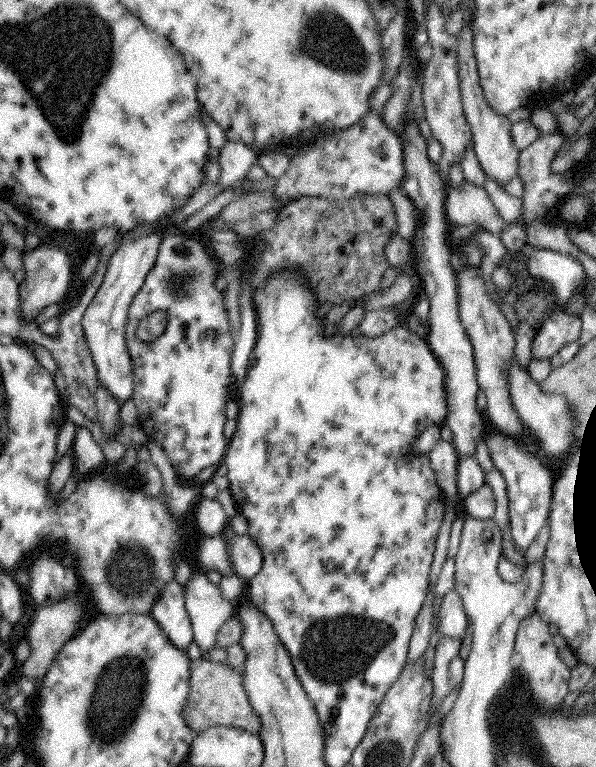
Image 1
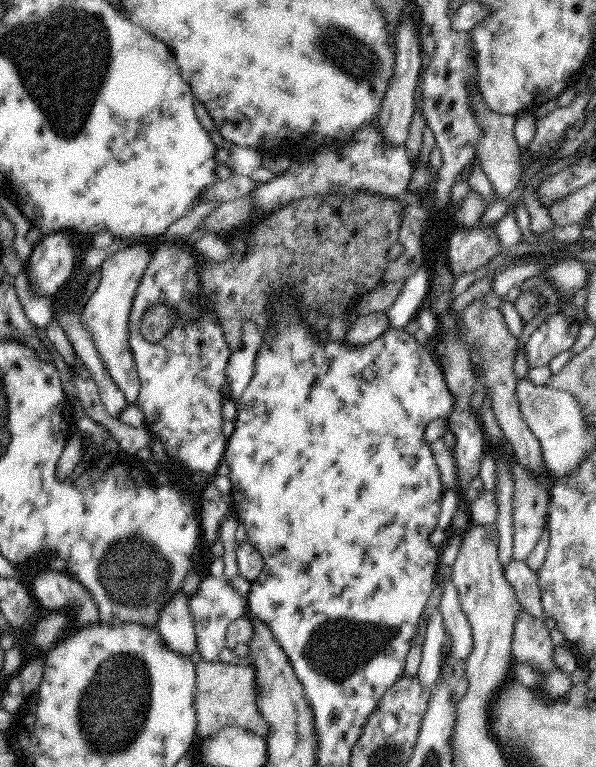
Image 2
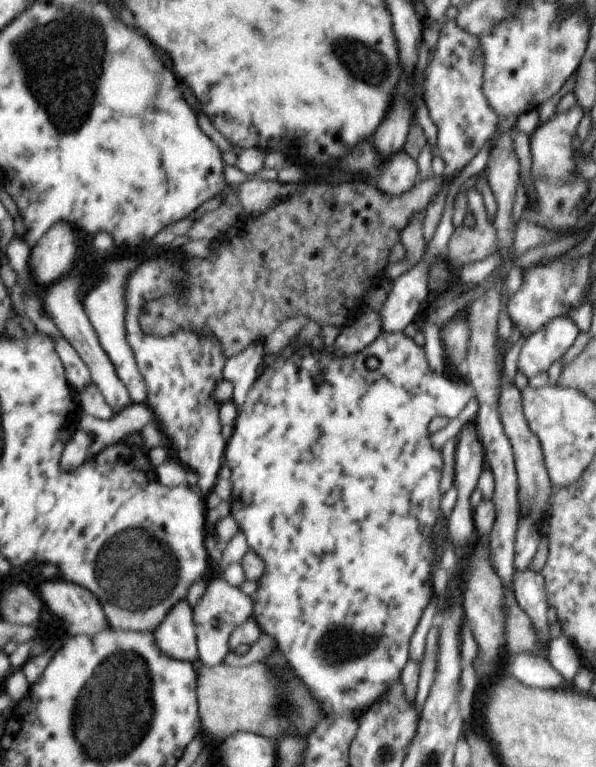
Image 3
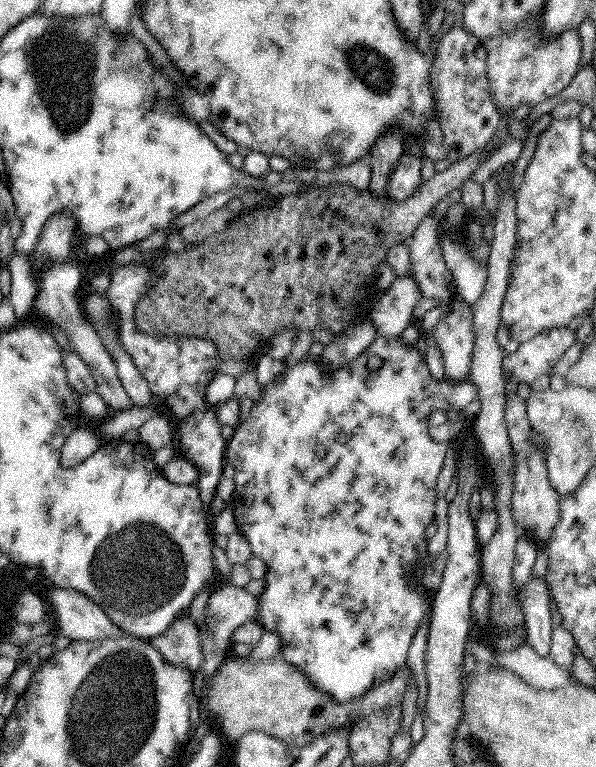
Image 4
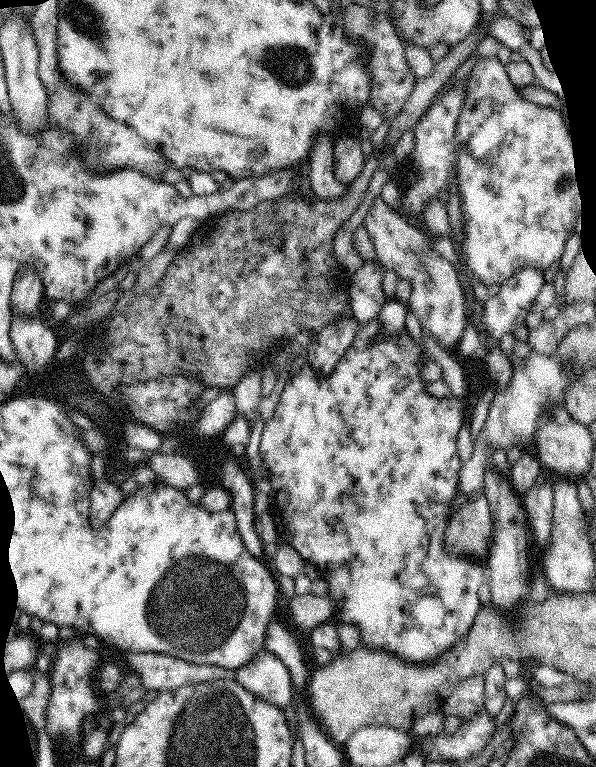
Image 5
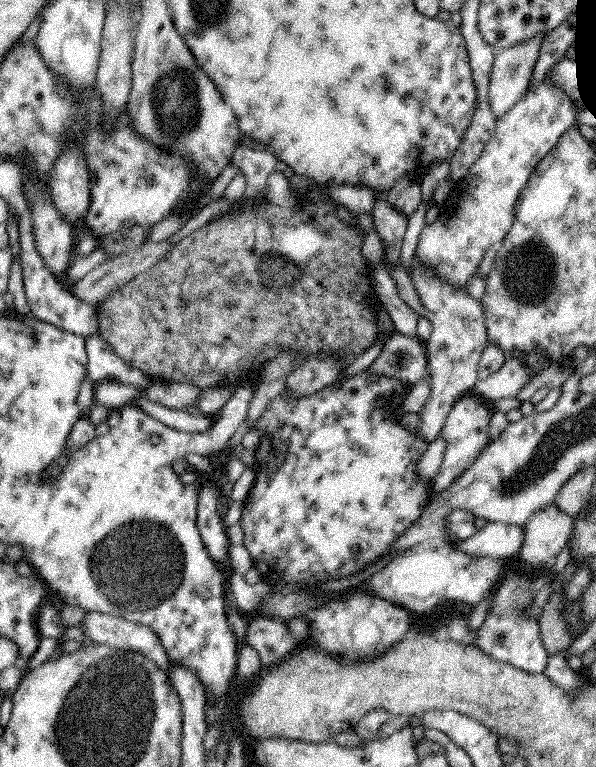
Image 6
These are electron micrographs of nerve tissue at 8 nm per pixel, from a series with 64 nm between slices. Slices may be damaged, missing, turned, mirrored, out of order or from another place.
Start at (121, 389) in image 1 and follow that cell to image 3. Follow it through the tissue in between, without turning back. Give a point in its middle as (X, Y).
(107, 307)

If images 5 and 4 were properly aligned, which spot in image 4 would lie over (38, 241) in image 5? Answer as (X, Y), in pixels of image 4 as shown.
(88, 175)

